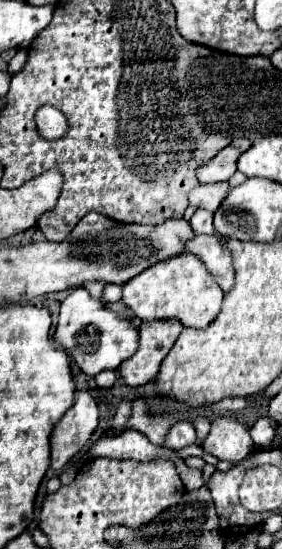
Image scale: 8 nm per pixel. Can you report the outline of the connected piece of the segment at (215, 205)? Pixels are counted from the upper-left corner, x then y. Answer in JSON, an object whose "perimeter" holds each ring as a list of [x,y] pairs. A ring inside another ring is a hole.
{"perimeter":[[[229,183],[199,185],[189,193],[189,201],[195,207],[201,207],[201,209],[215,213],[219,209],[219,205],[223,203],[223,199],[227,197],[227,191],[229,191]]]}

